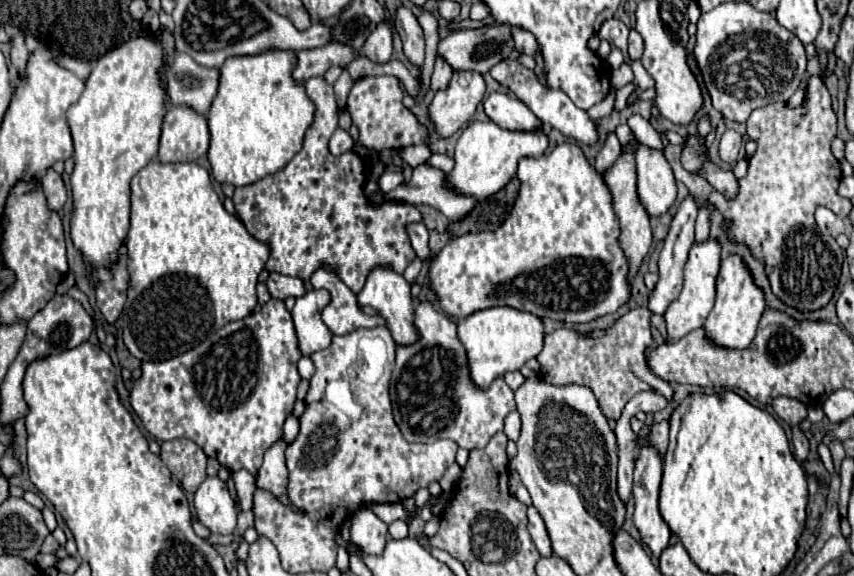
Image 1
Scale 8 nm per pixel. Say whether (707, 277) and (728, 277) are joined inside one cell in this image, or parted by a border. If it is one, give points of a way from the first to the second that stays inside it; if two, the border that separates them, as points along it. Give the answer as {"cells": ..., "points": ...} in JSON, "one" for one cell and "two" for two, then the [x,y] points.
{"cells":"two","points":[[704,327],[707,316],[713,309],[716,300],[717,278],[719,277],[722,260]]}

